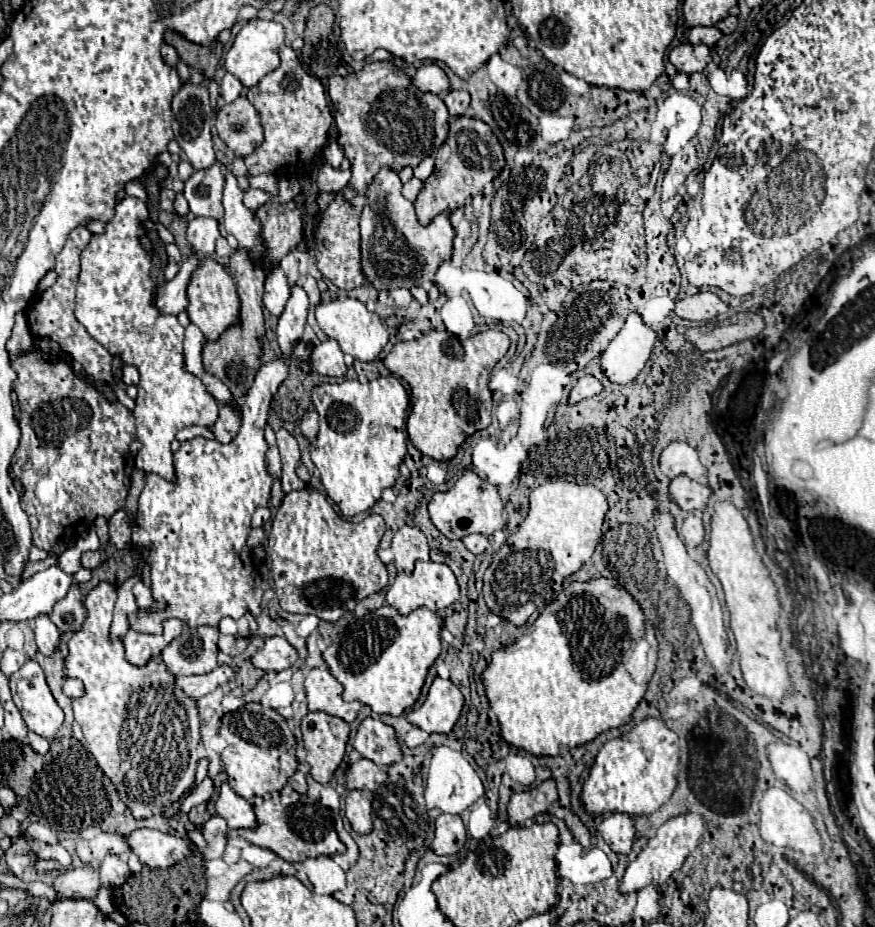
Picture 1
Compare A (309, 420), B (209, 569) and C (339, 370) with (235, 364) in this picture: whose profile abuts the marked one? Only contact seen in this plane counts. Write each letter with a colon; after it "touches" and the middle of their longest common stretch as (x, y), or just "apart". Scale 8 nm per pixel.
A: apart
B: touches (252, 382)
C: apart

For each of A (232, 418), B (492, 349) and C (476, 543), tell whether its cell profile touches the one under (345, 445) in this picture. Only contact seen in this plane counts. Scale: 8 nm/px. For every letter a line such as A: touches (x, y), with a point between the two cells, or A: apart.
A: apart
B: touches (408, 410)
C: apart

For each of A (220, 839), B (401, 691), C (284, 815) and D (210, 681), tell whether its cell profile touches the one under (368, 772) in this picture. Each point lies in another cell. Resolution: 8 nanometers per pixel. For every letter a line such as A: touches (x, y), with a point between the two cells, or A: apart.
A: apart
B: apart
C: apart
D: apart

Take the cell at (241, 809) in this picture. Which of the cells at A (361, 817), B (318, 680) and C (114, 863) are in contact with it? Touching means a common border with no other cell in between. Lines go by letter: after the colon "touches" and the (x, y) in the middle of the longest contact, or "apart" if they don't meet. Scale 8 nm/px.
A: apart
B: apart
C: apart

